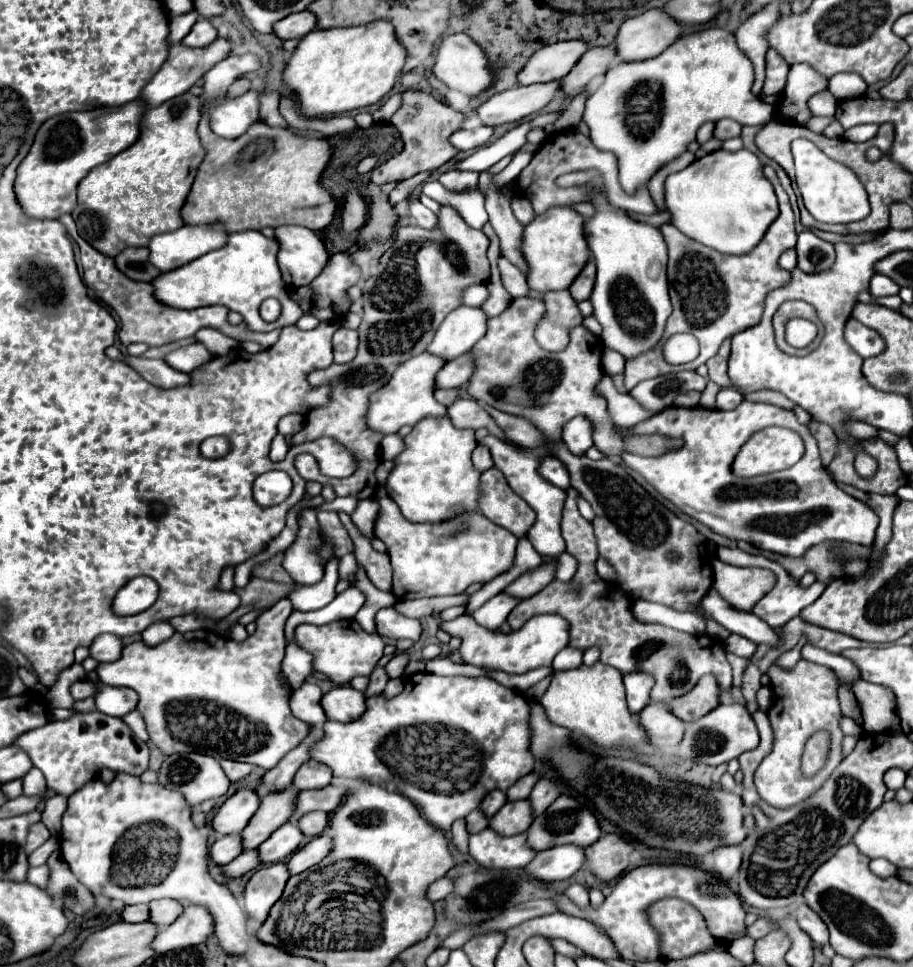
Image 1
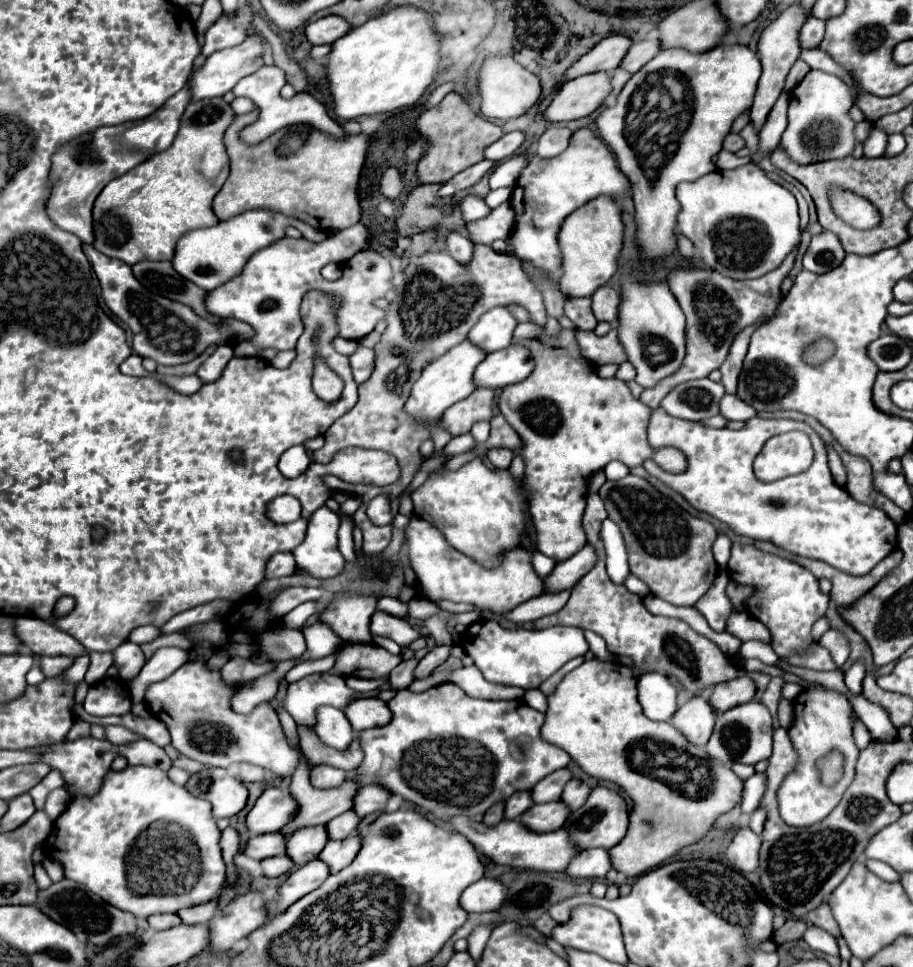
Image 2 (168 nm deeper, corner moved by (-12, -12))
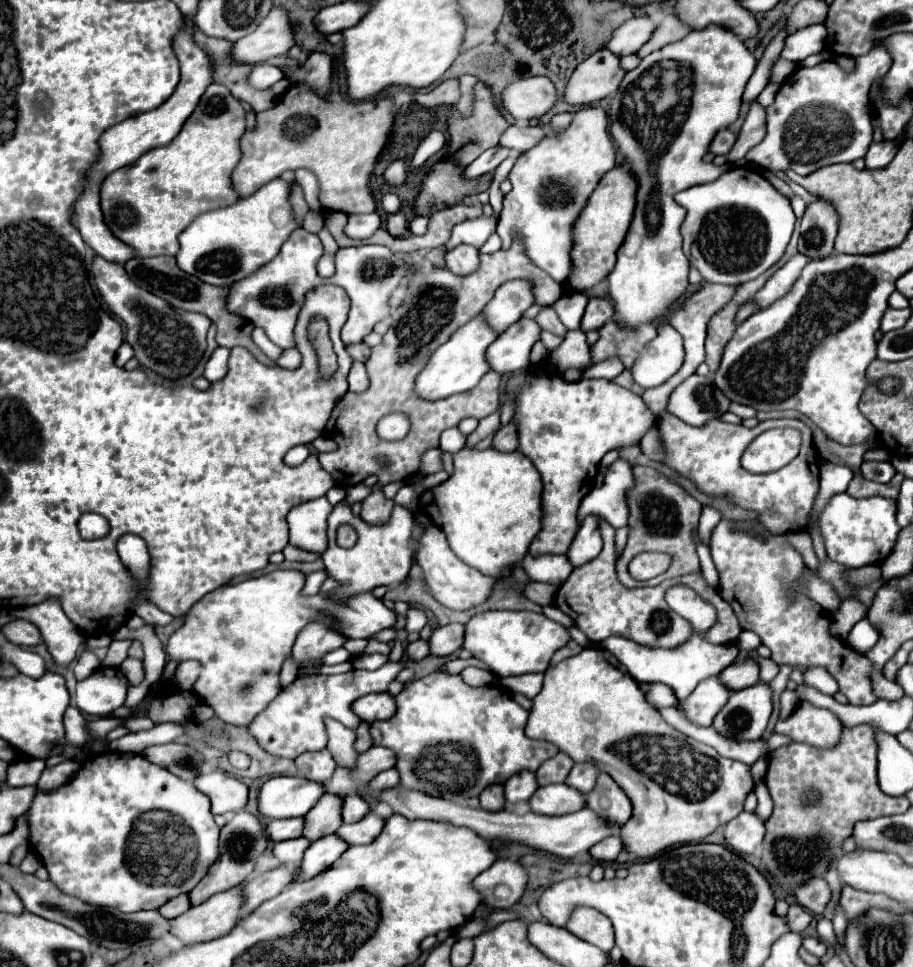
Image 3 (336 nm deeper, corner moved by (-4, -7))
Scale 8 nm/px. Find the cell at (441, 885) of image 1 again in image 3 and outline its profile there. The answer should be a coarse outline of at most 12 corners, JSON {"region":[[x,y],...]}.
{"region":[[498,859],[472,881],[490,909],[510,909],[526,885],[518,861]]}

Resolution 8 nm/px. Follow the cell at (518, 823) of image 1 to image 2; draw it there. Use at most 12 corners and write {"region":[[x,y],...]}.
{"region":[[562,800],[534,804],[520,816],[534,832],[562,828],[570,808]]}

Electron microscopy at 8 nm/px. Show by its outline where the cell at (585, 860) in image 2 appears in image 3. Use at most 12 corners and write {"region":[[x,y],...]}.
{"region":[[620,837],[608,839],[590,847],[592,859],[612,863],[622,851]]}

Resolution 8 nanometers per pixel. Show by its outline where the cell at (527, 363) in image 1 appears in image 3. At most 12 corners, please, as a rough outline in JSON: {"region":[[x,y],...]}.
{"region":[[550,363],[506,383],[518,451],[542,475],[530,553],[566,553],[602,457],[656,417]]}

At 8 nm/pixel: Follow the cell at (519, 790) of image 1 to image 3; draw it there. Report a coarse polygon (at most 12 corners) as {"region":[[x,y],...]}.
{"region":[[566,753],[540,765],[540,787],[564,783],[574,761]]}

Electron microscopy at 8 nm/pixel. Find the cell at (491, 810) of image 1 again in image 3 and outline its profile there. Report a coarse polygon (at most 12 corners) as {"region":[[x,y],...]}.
{"region":[[518,773],[504,783],[508,803],[528,801],[536,789],[534,773]]}

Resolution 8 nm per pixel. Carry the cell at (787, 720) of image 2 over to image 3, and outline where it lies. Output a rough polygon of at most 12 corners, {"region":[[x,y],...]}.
{"region":[[796,691],[780,695],[780,719],[786,719],[798,705]]}

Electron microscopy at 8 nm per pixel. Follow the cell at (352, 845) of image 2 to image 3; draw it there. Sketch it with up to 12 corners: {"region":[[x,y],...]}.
{"region":[[366,815],[336,833],[348,845],[368,845],[380,835],[384,819]]}

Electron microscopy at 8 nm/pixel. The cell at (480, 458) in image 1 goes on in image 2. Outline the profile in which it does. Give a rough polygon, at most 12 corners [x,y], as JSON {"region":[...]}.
{"region":[[508,448],[488,450],[494,468],[508,468],[514,452]]}

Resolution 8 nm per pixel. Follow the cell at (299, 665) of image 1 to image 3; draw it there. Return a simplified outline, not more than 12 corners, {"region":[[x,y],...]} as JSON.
{"region":[[402,663],[306,675],[250,723],[260,747],[296,759],[326,747],[324,717],[382,693]]}

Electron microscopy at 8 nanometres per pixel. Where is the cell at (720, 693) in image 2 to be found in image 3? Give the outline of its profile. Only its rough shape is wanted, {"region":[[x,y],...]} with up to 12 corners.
{"region":[[738,657],[720,681],[738,691],[758,683],[758,665]]}

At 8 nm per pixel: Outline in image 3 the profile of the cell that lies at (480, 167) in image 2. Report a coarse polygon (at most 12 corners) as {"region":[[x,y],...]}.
{"region":[[504,147],[484,151],[464,167],[464,175],[478,177],[494,171],[510,155]]}

